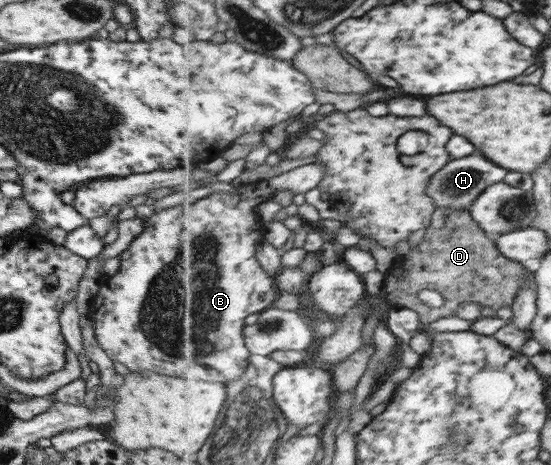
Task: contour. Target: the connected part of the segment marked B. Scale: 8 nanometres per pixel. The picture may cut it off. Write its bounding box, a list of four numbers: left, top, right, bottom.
[91,164,327,380]

